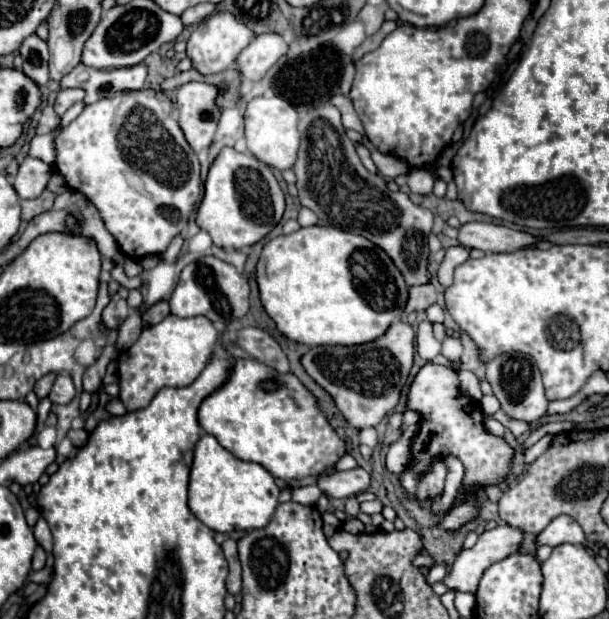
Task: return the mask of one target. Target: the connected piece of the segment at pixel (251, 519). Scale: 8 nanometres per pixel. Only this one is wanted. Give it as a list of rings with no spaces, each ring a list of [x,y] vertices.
[[[203,435],[195,445],[195,461],[189,479],[189,509],[191,513],[213,531],[253,531],[269,523],[277,501],[279,489],[273,475],[259,463],[243,461],[223,449],[213,435]]]

